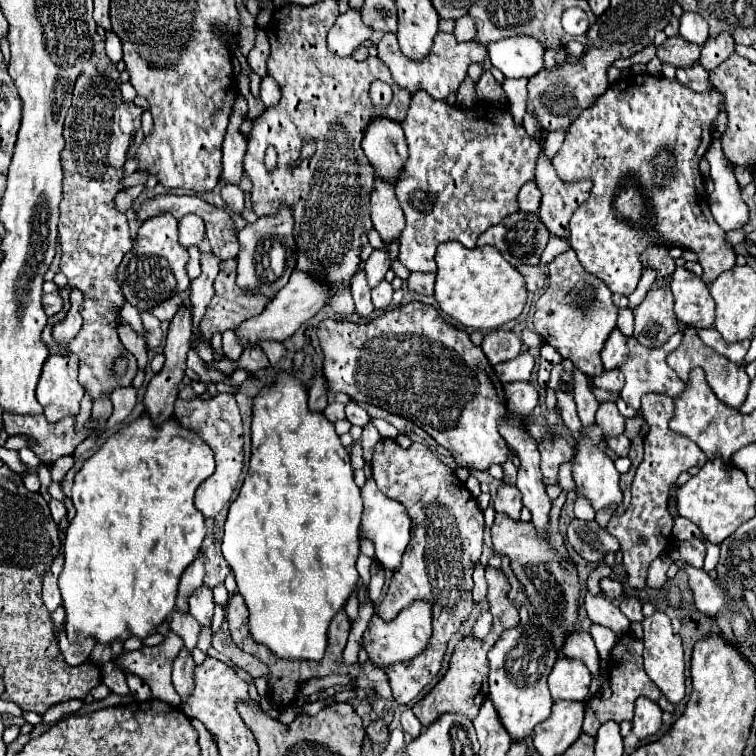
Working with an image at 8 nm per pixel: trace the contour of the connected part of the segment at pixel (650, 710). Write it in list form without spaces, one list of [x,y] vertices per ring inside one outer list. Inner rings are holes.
[[[639,696],[635,700],[635,718],[631,724],[633,724],[633,732],[639,738],[647,738],[655,734],[661,728],[661,708],[657,706],[657,702]]]

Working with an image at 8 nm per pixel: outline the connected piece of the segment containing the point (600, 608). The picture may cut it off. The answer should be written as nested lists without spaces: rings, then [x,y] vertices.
[[[585,590],[583,606],[593,624],[603,624],[603,626],[611,628],[617,636],[625,634],[629,630],[629,620],[603,594],[591,594],[589,590]]]

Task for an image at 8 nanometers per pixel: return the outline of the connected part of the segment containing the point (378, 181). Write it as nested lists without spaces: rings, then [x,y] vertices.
[[[375,174],[375,184],[371,190],[371,220],[373,228],[381,234],[383,242],[391,244],[395,238],[399,238],[399,232],[403,230],[403,210],[395,198],[391,182],[385,182]]]

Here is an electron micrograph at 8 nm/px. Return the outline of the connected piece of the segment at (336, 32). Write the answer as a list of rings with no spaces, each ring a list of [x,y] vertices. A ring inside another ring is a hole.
[[[349,8],[345,14],[339,14],[335,26],[329,30],[327,44],[329,50],[337,56],[351,56],[355,48],[359,48],[365,40],[369,40],[373,30],[363,24],[361,12]]]

